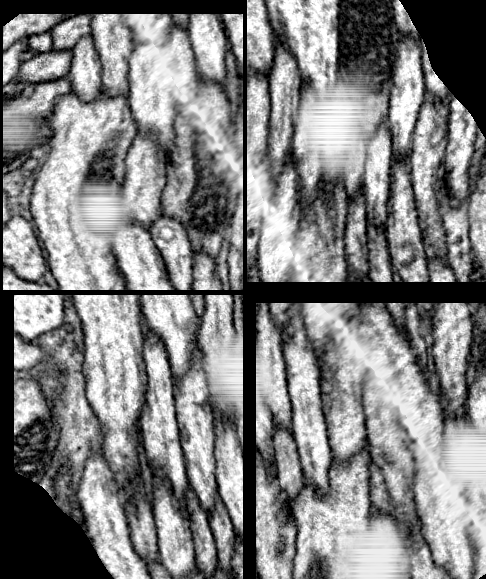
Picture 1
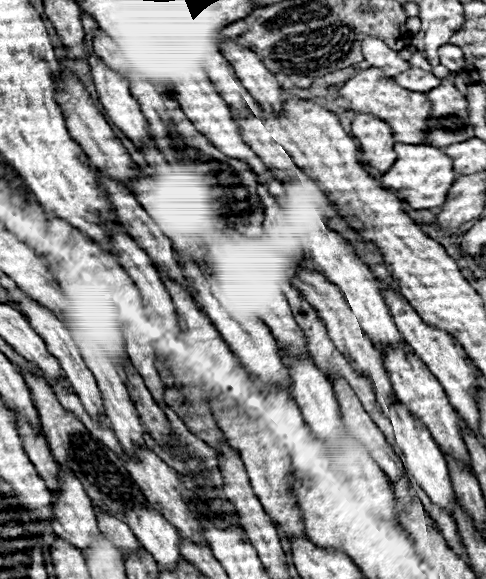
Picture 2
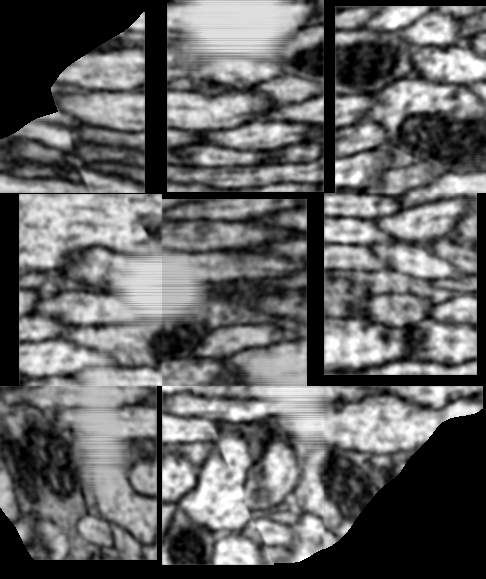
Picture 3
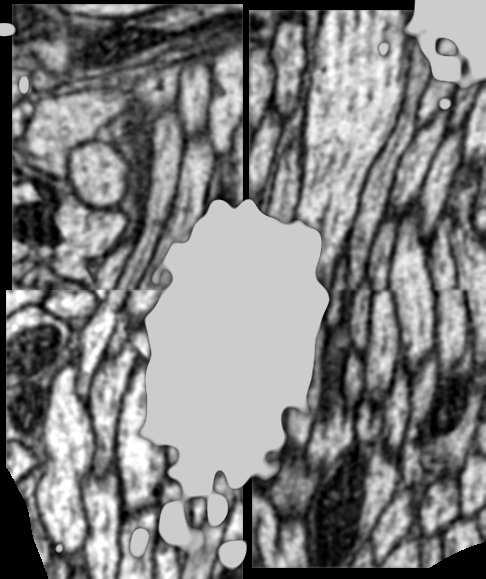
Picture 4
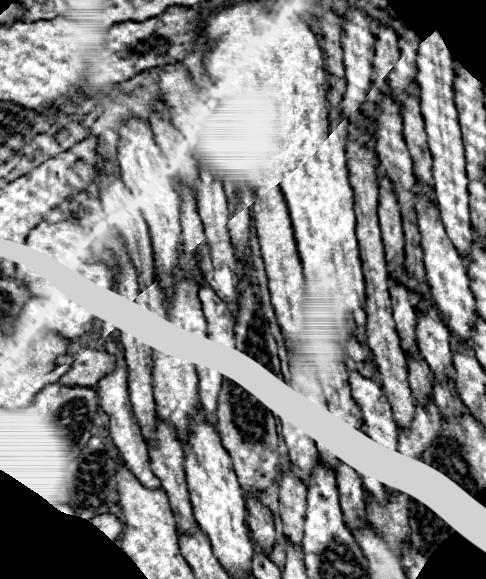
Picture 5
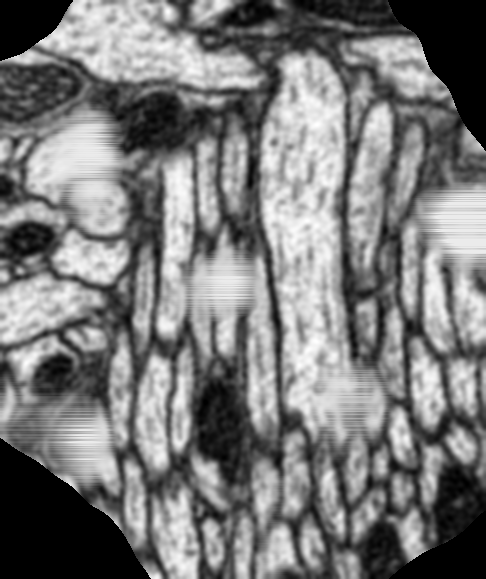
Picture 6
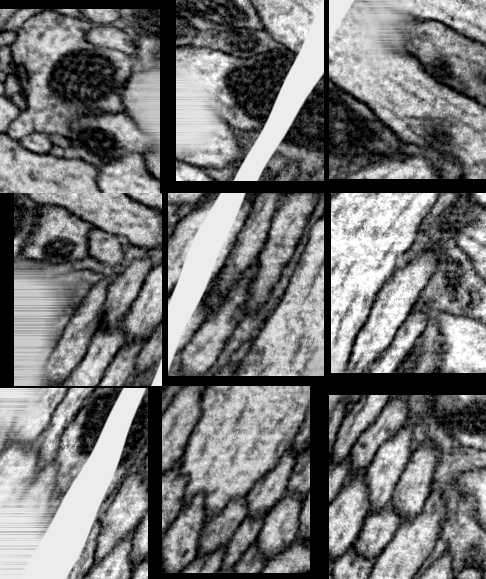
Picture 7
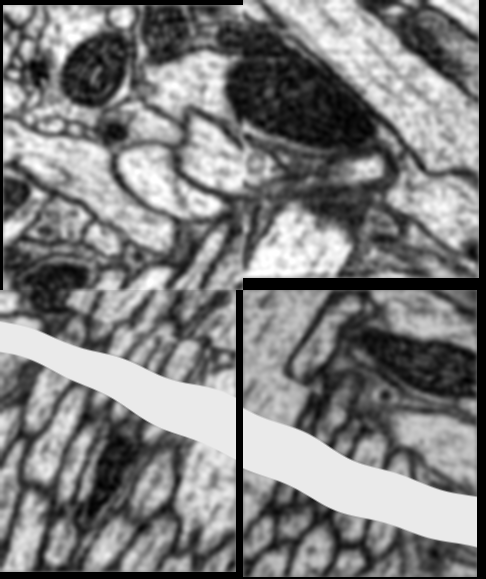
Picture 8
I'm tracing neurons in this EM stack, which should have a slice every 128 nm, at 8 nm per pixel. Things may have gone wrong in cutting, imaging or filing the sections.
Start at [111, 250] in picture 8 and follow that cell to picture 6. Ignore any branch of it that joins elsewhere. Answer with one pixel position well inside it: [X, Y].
[88, 339]

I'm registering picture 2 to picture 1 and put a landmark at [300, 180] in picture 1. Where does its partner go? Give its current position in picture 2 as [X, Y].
[131, 248]

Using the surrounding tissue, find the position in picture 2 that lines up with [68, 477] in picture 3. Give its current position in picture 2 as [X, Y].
[320, 58]

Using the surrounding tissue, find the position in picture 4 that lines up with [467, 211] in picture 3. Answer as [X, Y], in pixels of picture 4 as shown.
[272, 556]

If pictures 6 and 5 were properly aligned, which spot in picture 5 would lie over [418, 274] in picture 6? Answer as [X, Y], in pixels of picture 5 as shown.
[437, 212]

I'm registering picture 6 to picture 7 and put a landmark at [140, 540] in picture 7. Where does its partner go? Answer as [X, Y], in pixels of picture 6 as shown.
[290, 547]

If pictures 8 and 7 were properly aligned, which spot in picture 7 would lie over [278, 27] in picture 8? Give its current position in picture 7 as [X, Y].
[295, 45]

